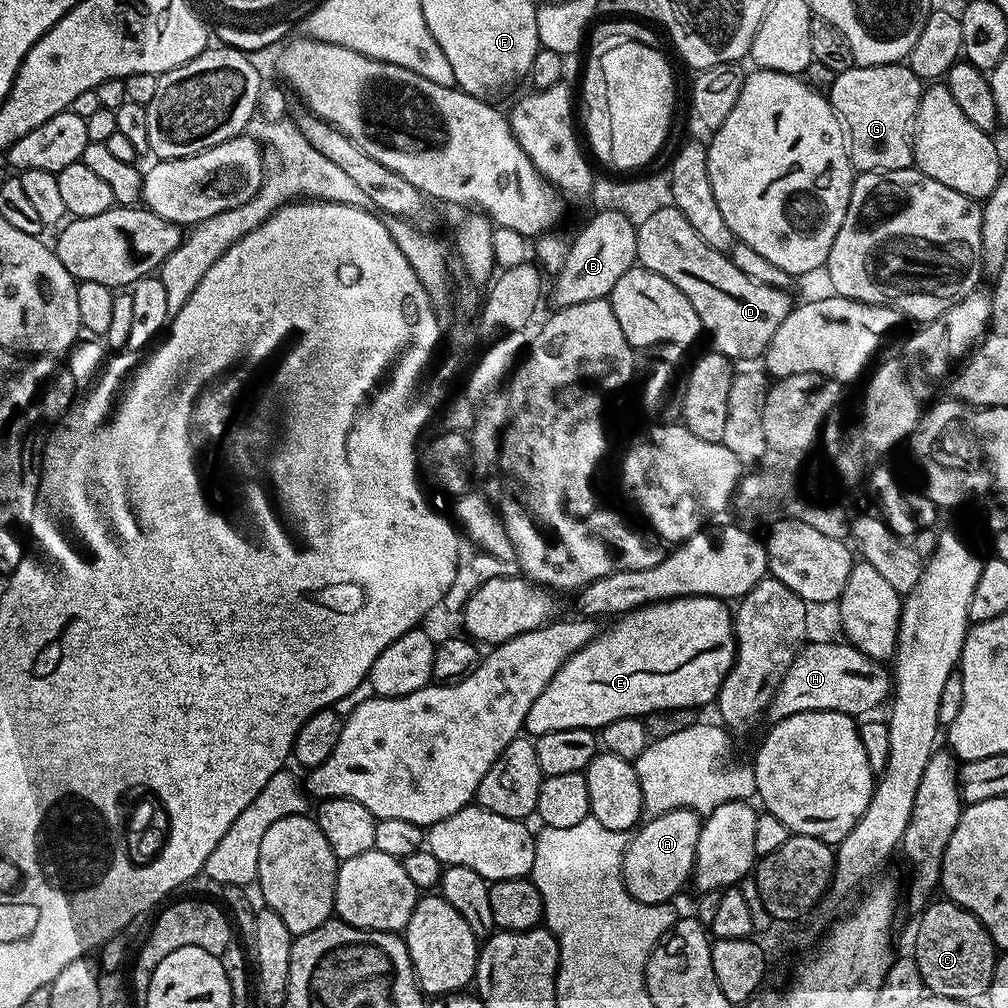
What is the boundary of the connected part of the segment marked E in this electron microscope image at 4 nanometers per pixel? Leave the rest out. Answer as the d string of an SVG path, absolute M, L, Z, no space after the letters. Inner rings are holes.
M679 596L677 600L661 600L658 604L650 604L647 608L635 609L631 614L625 615L608 633L597 635L595 640L575 652L570 659L561 666L554 674L554 678L538 694L538 698L530 706L530 710L524 719L523 731L529 737L535 738L544 736L547 732L554 730L570 730L571 728L587 728L589 730L599 730L605 728L610 722L621 720L627 716L633 718L647 717L647 712L668 712L671 708L692 708L695 704L711 705L720 692L720 687L724 679L732 671L732 664L736 660L736 630L734 627L734 616L729 605L716 596Z

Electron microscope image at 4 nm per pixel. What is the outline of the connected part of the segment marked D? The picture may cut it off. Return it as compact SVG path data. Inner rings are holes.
M675 206L655 211L638 225L636 258L643 267L657 272L690 298L690 306L694 306L706 336L722 355L732 360L763 357L774 330L794 307L785 289L772 288L748 277L725 253L706 246Z

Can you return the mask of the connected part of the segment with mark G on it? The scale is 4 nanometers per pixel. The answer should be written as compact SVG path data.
M903 63L870 64L837 72L830 103L846 129L850 159L857 173L913 167L912 133L921 95L922 81Z

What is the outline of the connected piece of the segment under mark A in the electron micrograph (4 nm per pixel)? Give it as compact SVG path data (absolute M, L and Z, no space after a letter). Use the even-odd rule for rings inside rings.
M675 808L663 812L660 816L645 819L635 829L634 835L629 839L628 849L624 852L623 871L624 885L632 897L643 904L667 904L675 901L674 898L683 890L684 883L689 883L692 867L696 865L696 847L701 823L701 817L691 808Z

